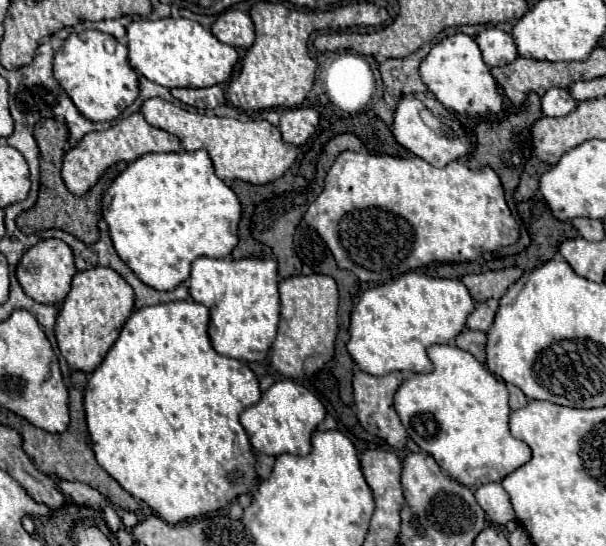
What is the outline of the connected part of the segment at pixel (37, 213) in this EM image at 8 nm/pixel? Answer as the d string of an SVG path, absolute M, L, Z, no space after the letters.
M41 119L35 125L35 139L41 153L41 189L39 199L33 209L21 213L17 217L17 227L25 233L37 233L43 229L63 229L75 237L79 237L83 243L95 243L99 239L97 221L101 219L101 197L103 191L109 187L109 177L101 177L101 181L95 185L95 191L85 193L83 197L75 197L61 179L61 159L65 153L65 143L69 139L69 129L59 119Z

